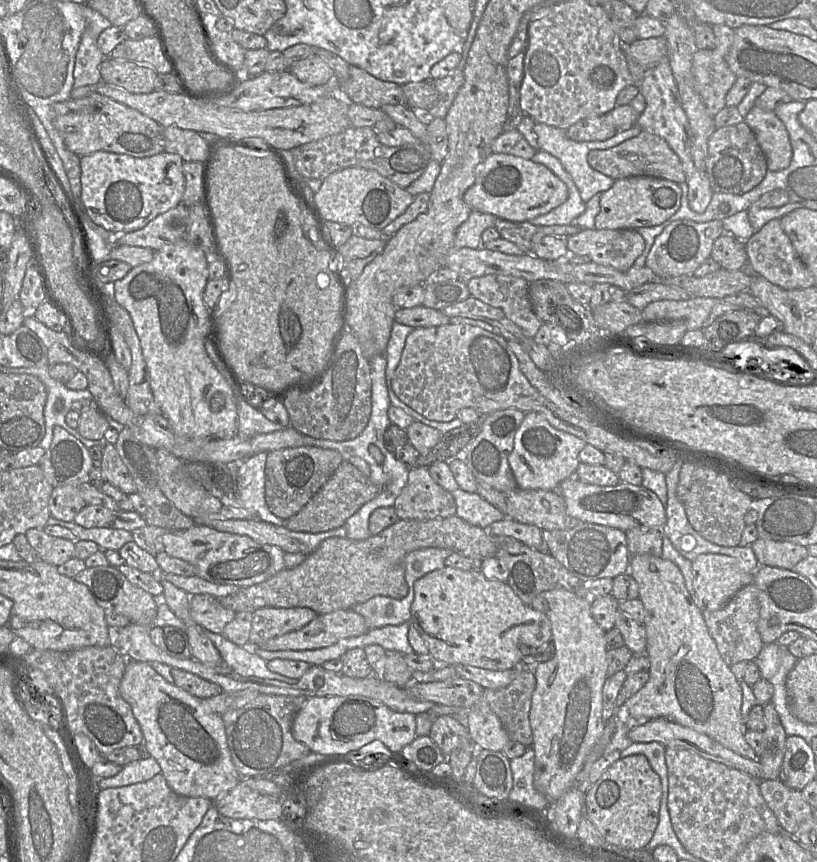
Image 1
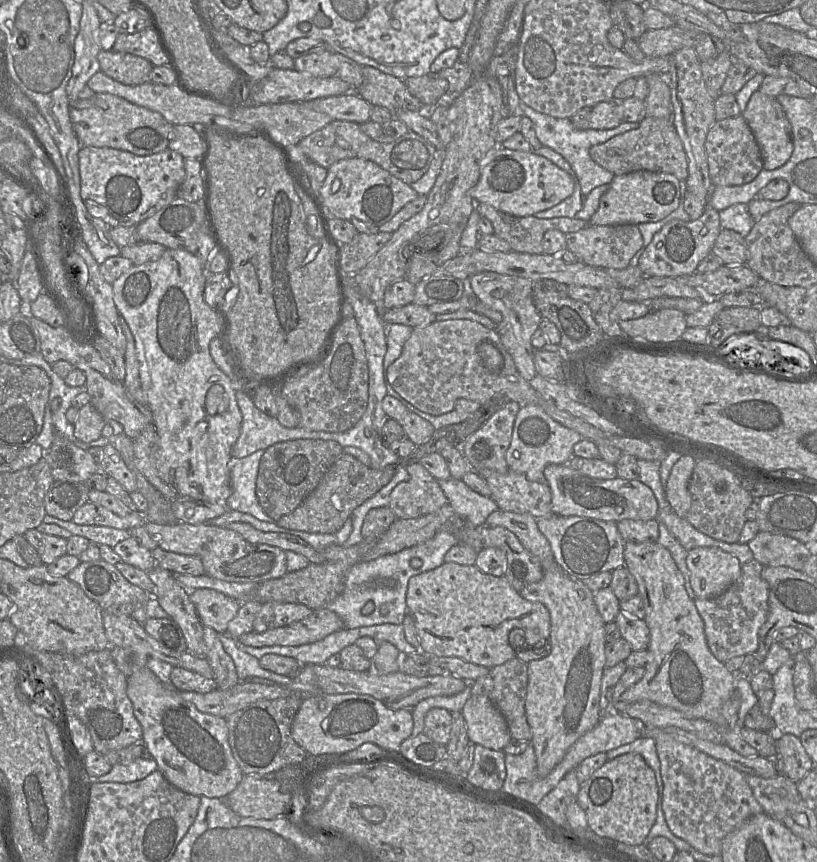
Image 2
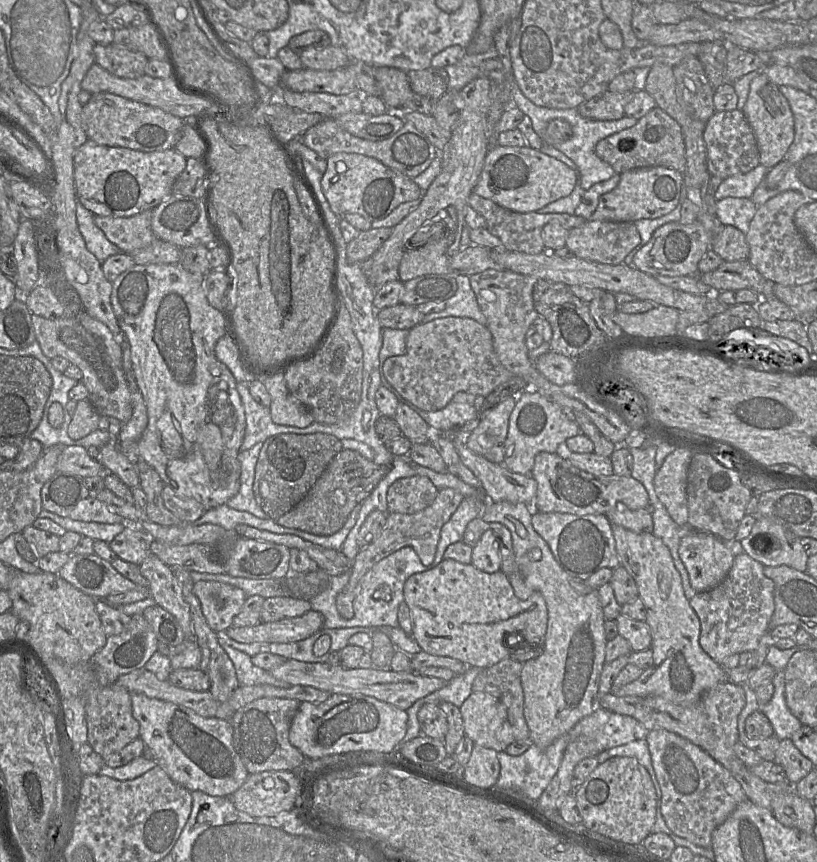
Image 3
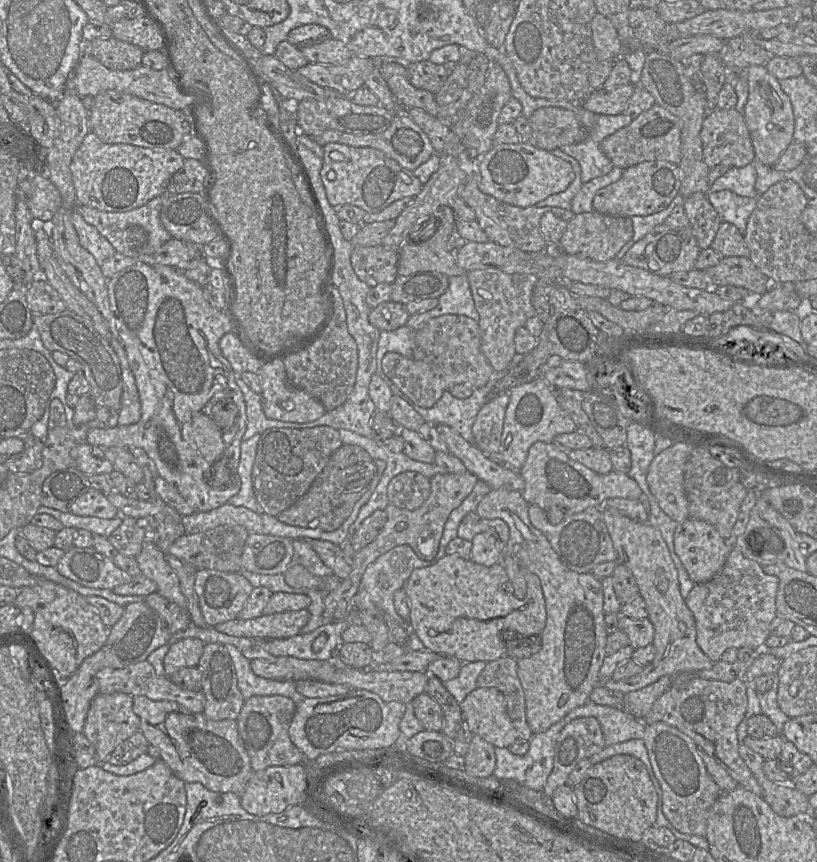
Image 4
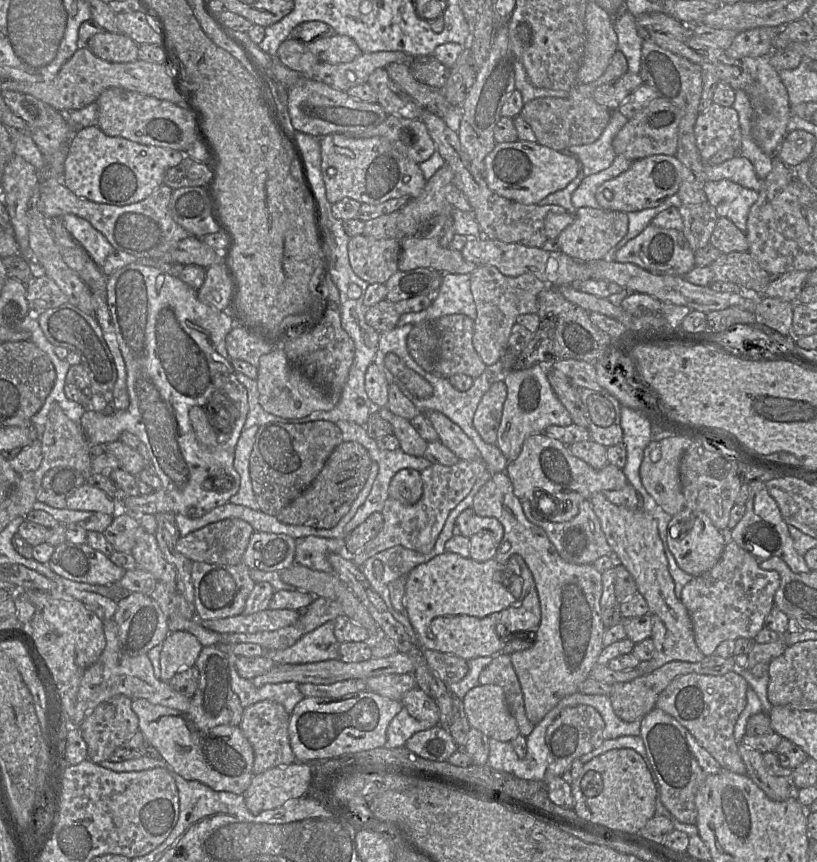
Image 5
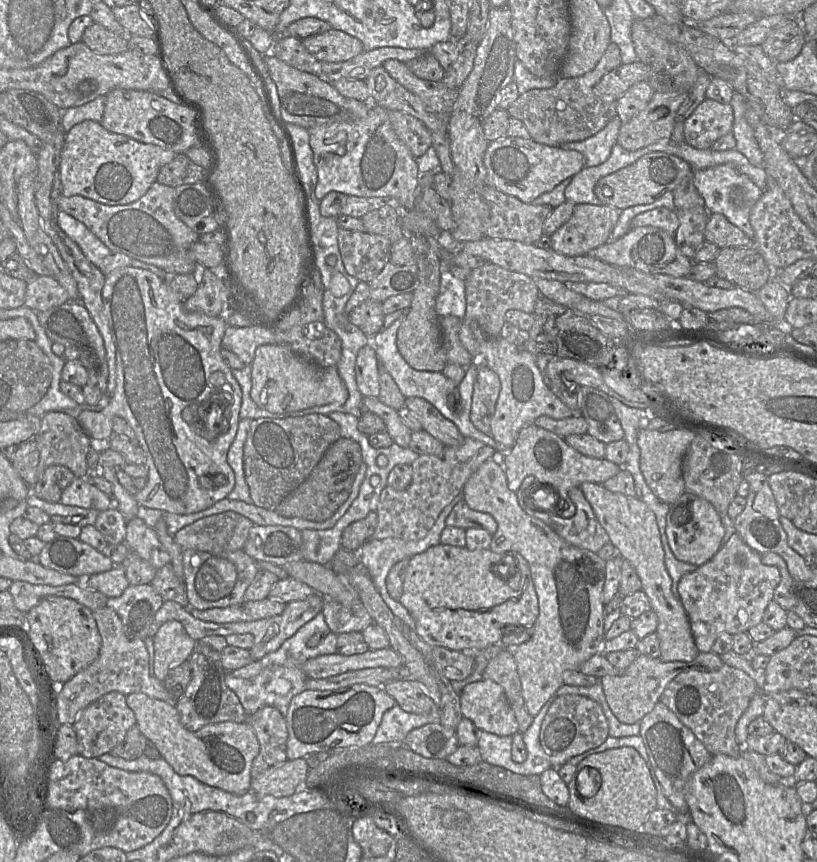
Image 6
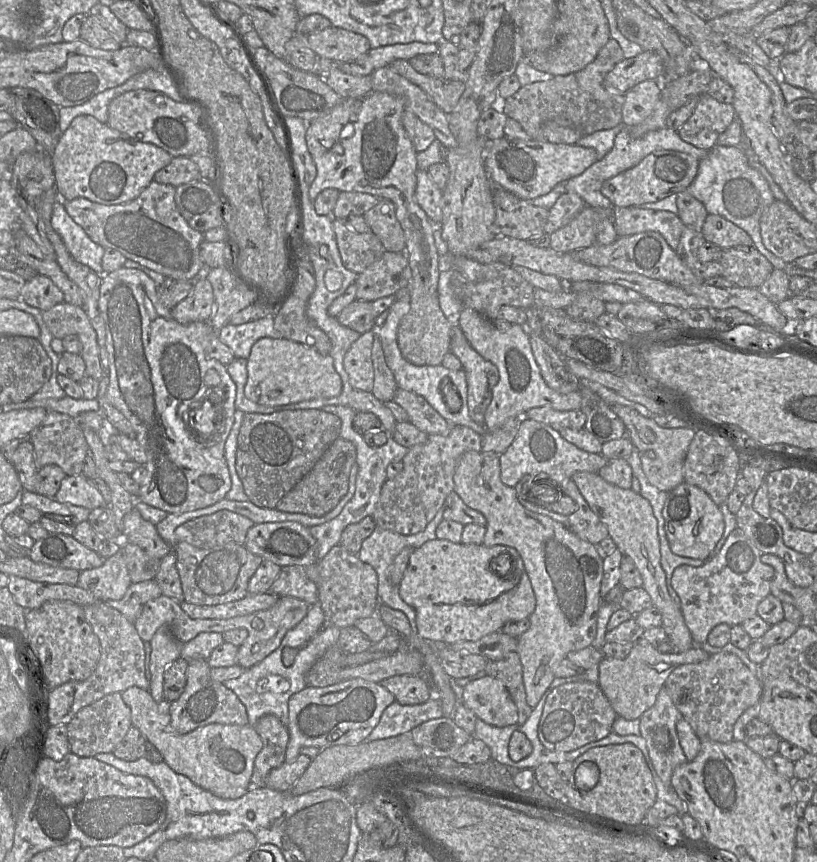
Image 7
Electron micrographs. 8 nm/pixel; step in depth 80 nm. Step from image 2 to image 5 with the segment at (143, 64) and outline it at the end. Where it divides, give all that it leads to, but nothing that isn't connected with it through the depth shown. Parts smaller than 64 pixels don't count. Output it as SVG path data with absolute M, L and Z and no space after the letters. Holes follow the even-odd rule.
M101 31L91 36L86 44L97 57L114 63L128 63L138 59L138 44L122 33Z

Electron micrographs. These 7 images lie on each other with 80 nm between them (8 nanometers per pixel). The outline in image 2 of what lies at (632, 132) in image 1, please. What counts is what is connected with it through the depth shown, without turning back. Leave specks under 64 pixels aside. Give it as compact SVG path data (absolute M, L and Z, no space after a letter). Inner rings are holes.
M522 100L519 103L519 112L522 116L528 117L534 124L536 136L543 146L549 147L562 155L573 168L580 184L583 196L587 196L594 188L610 184L614 179L614 174L598 165L590 157L590 148L594 145L602 144L609 139L625 132L637 129L640 123L623 122L617 127L608 130L579 130L573 126L571 118L556 118L538 112L525 104Z

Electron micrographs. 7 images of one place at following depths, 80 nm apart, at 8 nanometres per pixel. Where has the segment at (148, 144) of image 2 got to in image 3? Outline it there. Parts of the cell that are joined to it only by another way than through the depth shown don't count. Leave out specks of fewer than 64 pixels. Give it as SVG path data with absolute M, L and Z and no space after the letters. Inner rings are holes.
M107 92L92 94L82 106L81 118L87 138L97 144L143 152L174 149L184 123L189 122L160 108Z

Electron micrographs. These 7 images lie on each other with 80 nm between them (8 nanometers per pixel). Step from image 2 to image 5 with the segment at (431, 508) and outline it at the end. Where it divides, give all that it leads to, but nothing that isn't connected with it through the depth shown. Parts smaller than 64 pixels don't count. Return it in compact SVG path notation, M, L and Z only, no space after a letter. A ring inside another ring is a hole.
M412 468L399 470L391 479L388 495L403 505L413 505L423 494L420 472Z

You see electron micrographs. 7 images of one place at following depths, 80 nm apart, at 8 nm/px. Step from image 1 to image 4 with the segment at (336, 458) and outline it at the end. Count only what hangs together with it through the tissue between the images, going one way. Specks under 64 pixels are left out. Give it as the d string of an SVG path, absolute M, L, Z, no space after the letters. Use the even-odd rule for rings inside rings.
M329 426L270 428L260 435L252 468L253 491L265 514L276 517L310 488L329 458L342 445L338 430Z

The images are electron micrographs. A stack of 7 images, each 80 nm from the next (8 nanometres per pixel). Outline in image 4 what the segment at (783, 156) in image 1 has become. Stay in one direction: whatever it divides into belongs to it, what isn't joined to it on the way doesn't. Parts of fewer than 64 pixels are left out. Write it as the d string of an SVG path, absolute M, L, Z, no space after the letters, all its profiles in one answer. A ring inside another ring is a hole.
M765 65L747 67L746 75L748 98L742 114L750 134L756 159L763 164L773 166L793 141L794 115L791 101L782 90L779 80L767 70Z

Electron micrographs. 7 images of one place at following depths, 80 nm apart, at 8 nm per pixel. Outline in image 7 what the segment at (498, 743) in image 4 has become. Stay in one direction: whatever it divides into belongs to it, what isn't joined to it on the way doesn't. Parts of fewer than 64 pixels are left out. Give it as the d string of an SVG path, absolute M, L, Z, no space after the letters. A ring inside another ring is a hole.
M489 675L467 683L460 703L471 710L478 719L495 727L517 724L517 707L504 683Z

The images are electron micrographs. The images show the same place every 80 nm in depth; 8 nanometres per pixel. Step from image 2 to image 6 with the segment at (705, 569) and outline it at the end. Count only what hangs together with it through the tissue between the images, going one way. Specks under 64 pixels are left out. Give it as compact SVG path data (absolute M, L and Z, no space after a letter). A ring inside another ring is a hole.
M685 492L670 504L666 516L666 536L673 555L680 561L701 566L720 549L725 535L721 518L707 500Z

